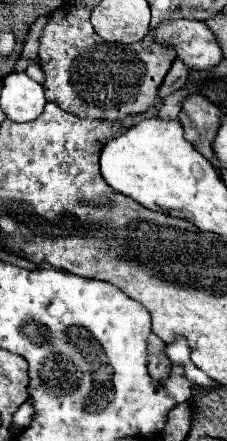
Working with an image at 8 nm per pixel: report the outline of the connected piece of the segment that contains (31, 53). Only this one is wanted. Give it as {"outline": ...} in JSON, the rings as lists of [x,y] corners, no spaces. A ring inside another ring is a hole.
{"outline":[[[39,16],[39,20],[31,26],[29,34],[27,34],[27,40],[25,40],[25,46],[23,46],[23,52],[21,52],[21,58],[25,60],[31,60],[31,62],[37,62],[37,48],[39,48],[39,38],[41,38],[41,30],[45,28],[49,16]]]}

